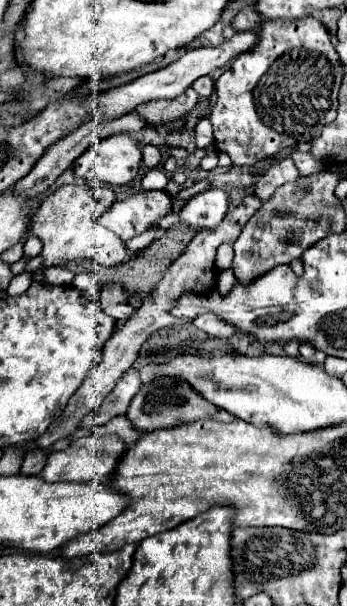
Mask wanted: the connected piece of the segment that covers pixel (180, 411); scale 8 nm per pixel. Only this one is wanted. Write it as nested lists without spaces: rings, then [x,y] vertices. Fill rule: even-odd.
[[[160,376],[152,382],[144,384],[138,394],[132,398],[132,404],[128,408],[126,418],[132,422],[132,426],[140,432],[152,432],[156,428],[174,428],[184,422],[196,422],[196,420],[214,420],[214,416],[220,412],[212,402],[208,402],[200,392],[196,392],[188,382],[180,382],[180,378]]]

